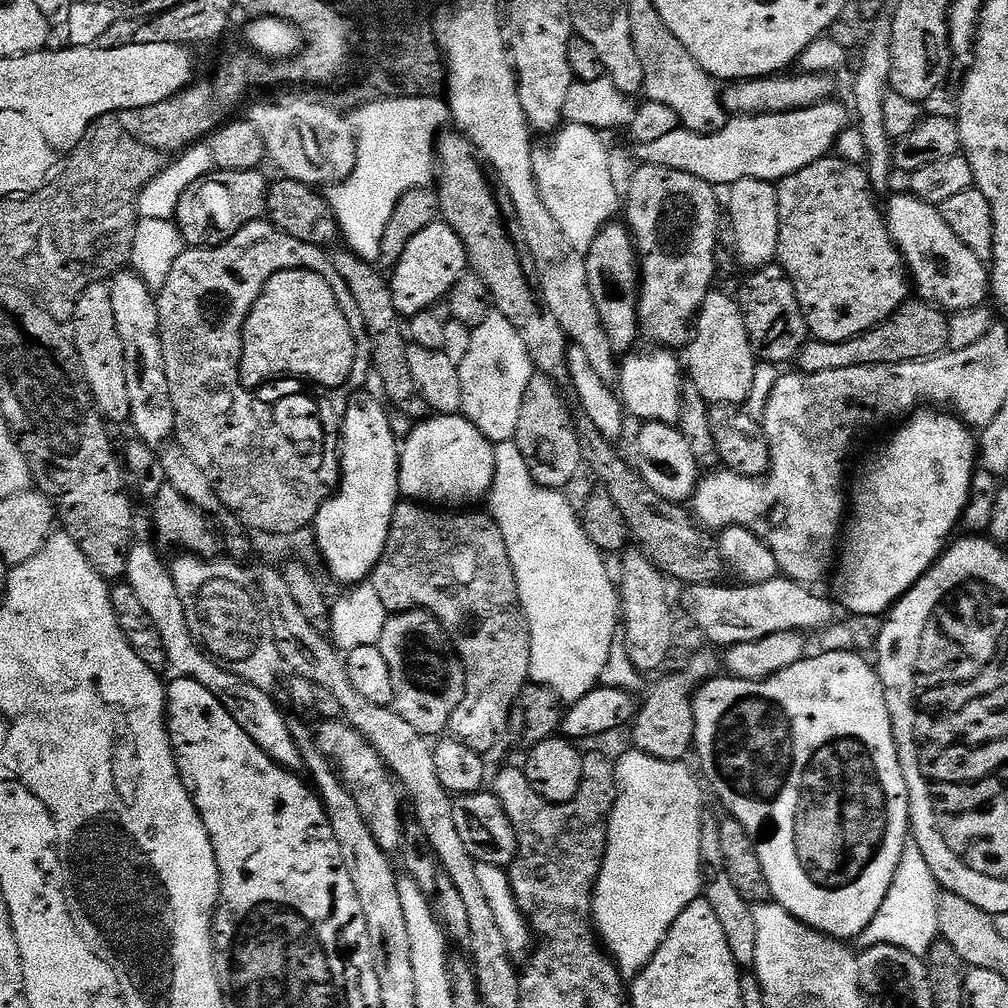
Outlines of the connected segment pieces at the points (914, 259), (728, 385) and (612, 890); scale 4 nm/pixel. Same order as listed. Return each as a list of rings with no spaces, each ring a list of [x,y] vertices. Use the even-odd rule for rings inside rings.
[[[905,194],[896,196],[886,204],[888,233],[900,251],[900,257],[908,268],[908,275],[914,285],[914,292],[923,303],[935,304],[949,314],[968,312],[990,296],[990,272],[985,261],[980,260],[950,230],[946,218],[942,218],[939,207],[917,196]]]
[[[709,292],[694,321],[694,331],[686,345],[686,376],[709,405],[740,406],[747,401],[750,386],[754,386],[754,370],[758,363],[756,351],[746,330],[740,305],[724,292]]]
[[[661,760],[659,762],[644,762],[648,764],[616,764],[616,805],[612,811],[612,816],[608,819],[608,849],[604,855],[604,865],[600,871],[600,877],[596,883],[596,894],[592,898],[592,918],[594,927],[602,941],[603,947],[609,956],[616,962],[616,967],[624,974],[635,974],[641,972],[654,958],[658,946],[666,938],[666,934],[672,928],[672,923],[694,902],[702,892],[702,861],[700,858],[700,832],[706,823],[704,817],[704,792],[701,781],[697,773],[687,768],[687,763],[678,760]]]

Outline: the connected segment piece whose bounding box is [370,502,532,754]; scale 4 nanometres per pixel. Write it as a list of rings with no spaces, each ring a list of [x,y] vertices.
[[[400,502],[397,503],[392,515],[392,525],[388,531],[388,541],[384,547],[382,558],[376,563],[376,569],[372,571],[370,583],[374,590],[378,592],[378,597],[388,614],[399,612],[415,612],[417,610],[428,612],[440,621],[440,627],[444,629],[454,645],[454,651],[460,657],[465,670],[465,694],[461,704],[454,710],[453,716],[449,720],[448,728],[451,735],[457,740],[466,742],[474,750],[481,754],[488,754],[488,751],[499,742],[508,732],[508,719],[512,713],[514,702],[518,694],[530,683],[530,626],[528,619],[524,617],[524,607],[520,605],[520,595],[518,594],[518,582],[514,578],[514,566],[510,562],[510,554],[506,550],[506,538],[502,538],[502,530],[498,530],[496,521],[492,519],[487,511],[472,512],[476,510],[437,510],[432,506],[425,506],[420,502]]]

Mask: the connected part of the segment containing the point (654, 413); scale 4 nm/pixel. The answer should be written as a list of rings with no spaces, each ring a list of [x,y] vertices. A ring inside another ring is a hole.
[[[652,346],[649,352],[633,351],[623,357],[618,368],[618,395],[629,417],[637,416],[640,422],[675,425],[679,418],[682,389],[682,360],[675,351]]]

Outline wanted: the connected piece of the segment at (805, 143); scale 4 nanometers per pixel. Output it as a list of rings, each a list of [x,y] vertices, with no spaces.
[[[837,102],[815,104],[793,112],[763,112],[757,116],[732,116],[718,133],[694,133],[677,126],[673,132],[654,142],[636,144],[640,164],[666,166],[702,178],[713,186],[731,186],[739,180],[771,180],[779,182],[790,174],[798,174],[806,166],[829,155],[836,139],[848,128],[850,112]]]

